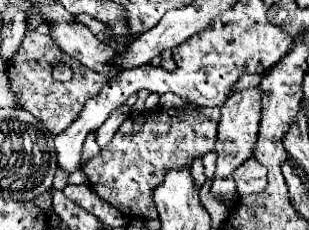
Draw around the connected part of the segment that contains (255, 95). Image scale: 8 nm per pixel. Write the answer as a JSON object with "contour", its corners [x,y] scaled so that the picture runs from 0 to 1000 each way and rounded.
{"contour":[[[790,387],[777,404],[757,404],[718,465],[718,517],[706,535],[706,613],[699,613],[699,665],[706,665],[706,709],[699,709],[699,752],[693,752],[693,796],[686,796],[686,848],[718,874],[718,848],[764,839],[764,796],[757,796],[757,735],[809,691],[816,639],[835,596],[835,535],[841,535],[841,396],[835,387]]]}

